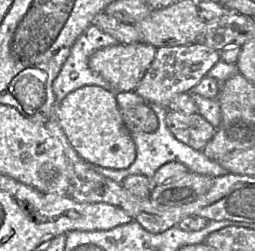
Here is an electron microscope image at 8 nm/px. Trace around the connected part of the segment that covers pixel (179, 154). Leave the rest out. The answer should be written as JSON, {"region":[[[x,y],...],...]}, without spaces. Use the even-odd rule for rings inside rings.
{"region":[[[134,91],[116,92],[115,99],[119,108],[130,107],[136,104],[145,104],[153,110],[158,119],[158,128],[153,133],[144,133],[139,131],[130,132],[136,148],[136,158],[134,162],[126,169],[110,169],[97,165],[90,165],[93,170],[103,176],[117,182],[122,181],[129,175],[144,175],[149,180],[152,179],[155,172],[164,164],[175,161],[184,164],[189,171],[208,175],[212,178],[226,175],[228,171],[218,162],[206,157],[202,150],[195,150],[183,142],[177,140],[166,126],[167,108],[156,103],[150,102],[139,96]]]}

